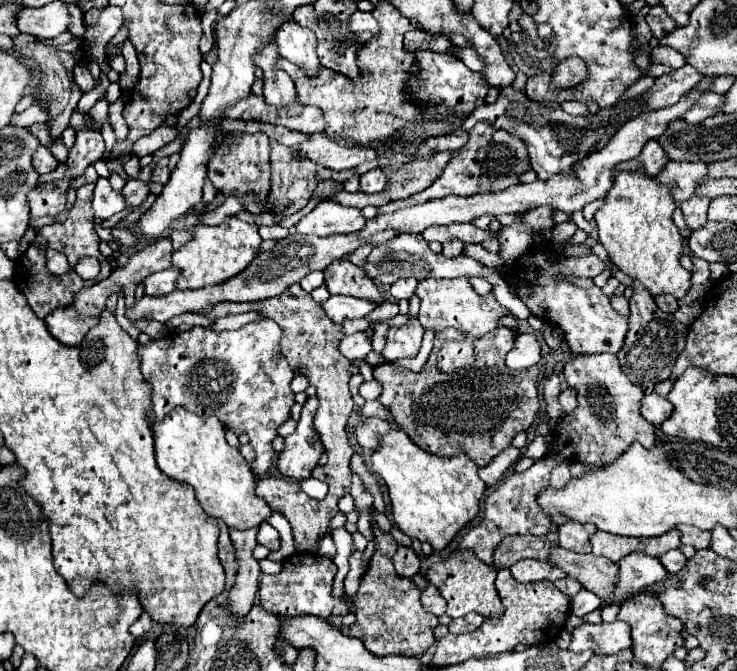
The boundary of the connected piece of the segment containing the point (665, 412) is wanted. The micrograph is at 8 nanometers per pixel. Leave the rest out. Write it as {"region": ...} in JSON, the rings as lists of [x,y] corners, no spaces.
{"region":[[[656,393],[652,395],[646,395],[642,399],[642,407],[640,407],[640,413],[642,417],[646,417],[652,425],[662,425],[670,415],[672,415],[672,403],[666,399],[666,397],[660,397]]]}

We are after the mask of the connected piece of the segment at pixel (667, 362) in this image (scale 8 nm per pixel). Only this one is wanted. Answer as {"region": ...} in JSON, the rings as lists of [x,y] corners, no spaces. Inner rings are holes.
{"region":[[[634,281],[634,295],[630,299],[630,329],[626,333],[624,347],[616,355],[622,371],[634,385],[640,385],[648,393],[652,393],[656,383],[670,379],[676,357],[684,347],[686,333],[688,327],[676,321],[674,315],[660,311],[654,303],[654,297],[640,283]]]}

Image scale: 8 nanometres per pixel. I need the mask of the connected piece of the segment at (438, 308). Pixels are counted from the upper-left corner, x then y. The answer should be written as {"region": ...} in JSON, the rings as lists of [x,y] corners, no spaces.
{"region":[[[468,277],[424,279],[416,287],[416,295],[420,297],[420,315],[418,315],[418,319],[420,319],[424,329],[432,329],[432,331],[438,333],[446,327],[454,327],[454,329],[462,331],[468,341],[474,341],[482,335],[486,335],[488,331],[496,329],[500,317],[510,313],[506,307],[502,307],[496,301],[492,291],[486,293],[486,295],[478,295],[474,291],[474,287],[470,285]]]}

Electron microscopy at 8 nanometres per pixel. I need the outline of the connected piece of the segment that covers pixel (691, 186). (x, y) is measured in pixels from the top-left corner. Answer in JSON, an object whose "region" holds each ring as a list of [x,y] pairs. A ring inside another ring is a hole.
{"region":[[[668,161],[662,173],[658,173],[660,183],[670,183],[674,181],[676,185],[672,187],[672,199],[676,203],[682,203],[694,195],[696,185],[700,183],[702,177],[706,177],[708,169],[706,163],[686,163],[686,161]]]}

